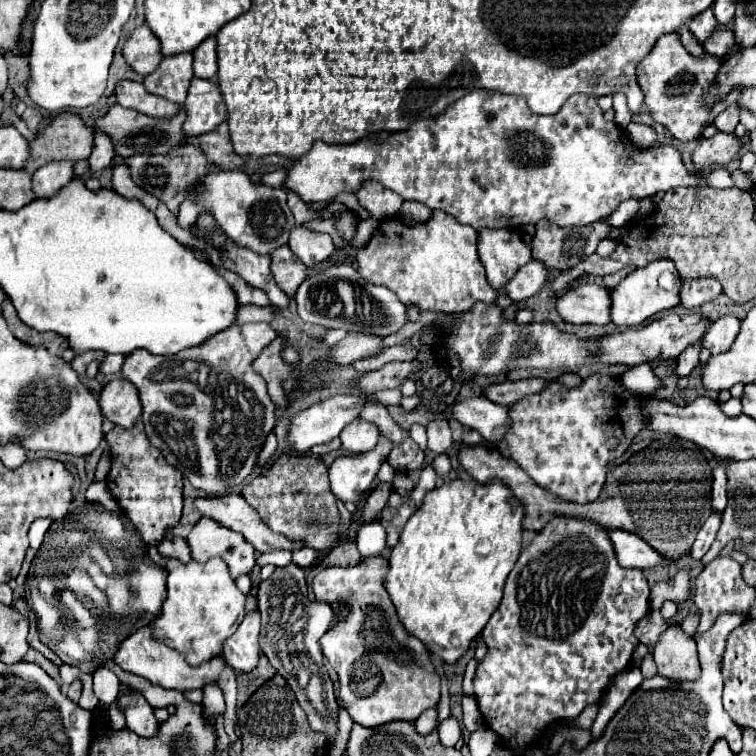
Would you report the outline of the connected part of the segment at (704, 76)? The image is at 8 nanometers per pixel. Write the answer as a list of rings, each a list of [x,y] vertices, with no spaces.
[[[677,33],[659,37],[653,51],[637,65],[637,83],[645,95],[645,107],[653,121],[667,127],[679,141],[697,141],[711,115],[699,105],[699,97],[713,85],[719,67],[721,59],[713,55],[703,55],[703,59],[689,55]]]

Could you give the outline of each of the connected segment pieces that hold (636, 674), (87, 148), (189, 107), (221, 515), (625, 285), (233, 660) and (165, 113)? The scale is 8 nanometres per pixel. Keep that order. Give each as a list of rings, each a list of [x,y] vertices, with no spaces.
[[[629,667],[611,681],[611,687],[607,689],[607,693],[601,701],[599,715],[591,727],[591,741],[599,739],[603,735],[607,723],[617,713],[619,705],[623,705],[629,699],[629,695],[635,691],[635,687],[639,687],[639,683],[643,683],[643,675],[641,675],[639,667]]]
[[[59,113],[37,137],[29,143],[29,159],[23,171],[33,173],[47,161],[87,159],[93,149],[93,129],[73,113]]]
[[[191,79],[187,101],[185,101],[187,119],[183,123],[183,135],[199,137],[213,131],[219,123],[225,121],[225,103],[219,87],[207,79]]]
[[[227,495],[217,499],[195,499],[197,509],[205,515],[215,519],[227,529],[243,533],[245,539],[259,551],[275,551],[275,549],[299,549],[303,541],[291,541],[285,535],[271,531],[263,525],[259,513],[241,497],[241,495]]]
[[[659,259],[631,271],[615,289],[611,289],[611,323],[637,327],[655,313],[679,305],[679,287],[681,277],[669,259]]]
[[[247,613],[237,631],[223,645],[223,659],[239,673],[249,673],[257,667],[259,649],[259,613]]]
[[[119,81],[115,85],[115,97],[121,107],[127,107],[127,109],[133,109],[143,115],[157,117],[157,119],[173,117],[179,109],[177,103],[171,103],[163,97],[155,97],[155,95],[147,93],[145,87],[135,81]]]

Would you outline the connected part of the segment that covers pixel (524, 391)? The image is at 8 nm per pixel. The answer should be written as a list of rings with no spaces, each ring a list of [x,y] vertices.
[[[519,379],[519,381],[503,381],[503,383],[493,383],[487,385],[483,389],[483,395],[499,405],[513,405],[515,401],[519,401],[525,395],[533,395],[539,393],[545,387],[545,379]]]

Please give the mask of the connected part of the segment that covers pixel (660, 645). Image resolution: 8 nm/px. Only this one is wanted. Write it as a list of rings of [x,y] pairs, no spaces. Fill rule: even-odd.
[[[669,627],[653,649],[653,661],[661,677],[673,681],[695,681],[701,675],[695,639],[685,635],[681,627]]]

